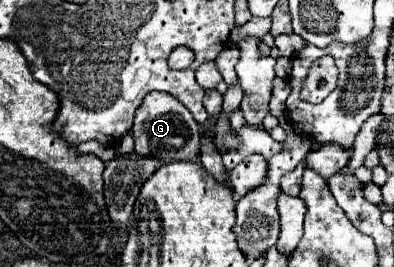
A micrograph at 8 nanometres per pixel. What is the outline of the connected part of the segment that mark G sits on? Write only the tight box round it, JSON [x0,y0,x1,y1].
[134,92,200,162]

